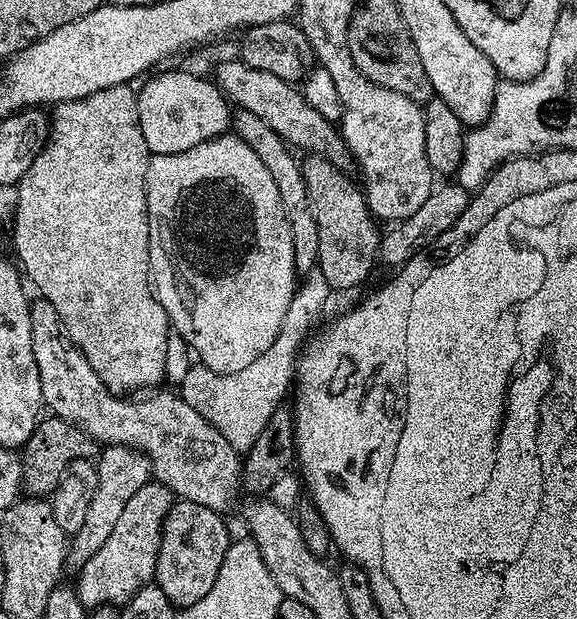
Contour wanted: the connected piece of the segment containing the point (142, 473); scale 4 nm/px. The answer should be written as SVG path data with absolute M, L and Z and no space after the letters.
M104 446L99 451L98 465L98 488L94 492L94 500L90 500L90 509L86 511L86 521L82 523L82 528L71 535L68 548L67 565L79 568L106 544L106 536L110 536L114 524L118 524L118 516L122 516L122 508L126 508L126 503L130 501L130 496L138 492L152 478L152 463L148 461L145 454L139 450L133 450L131 446Z

